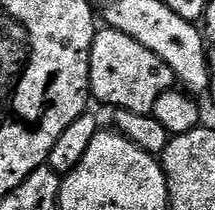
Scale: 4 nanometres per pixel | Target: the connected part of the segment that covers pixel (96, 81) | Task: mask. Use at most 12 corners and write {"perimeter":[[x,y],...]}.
{"perimeter":[[101,28],[90,51],[91,96],[151,113],[177,84],[138,39]]}

